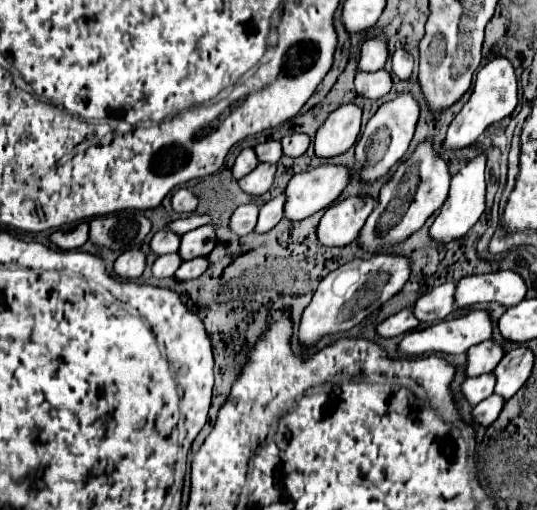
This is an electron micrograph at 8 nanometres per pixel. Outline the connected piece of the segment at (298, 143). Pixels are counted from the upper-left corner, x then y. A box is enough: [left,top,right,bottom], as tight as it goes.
[281,133,311,157]

